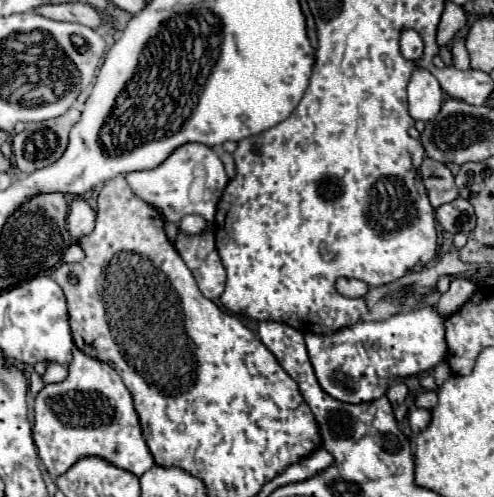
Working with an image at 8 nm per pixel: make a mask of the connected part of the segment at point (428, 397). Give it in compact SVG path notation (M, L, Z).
M423 391L415 397L415 405L417 407L425 407L425 409L433 409L437 405L437 393L435 391Z

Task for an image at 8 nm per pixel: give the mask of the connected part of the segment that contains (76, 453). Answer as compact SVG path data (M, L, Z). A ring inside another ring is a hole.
M79 349L73 351L69 377L63 383L45 385L33 401L33 413L33 439L39 457L53 479L63 475L83 457L103 457L107 463L135 473L137 477L155 465L143 441L129 389L109 363L93 359Z

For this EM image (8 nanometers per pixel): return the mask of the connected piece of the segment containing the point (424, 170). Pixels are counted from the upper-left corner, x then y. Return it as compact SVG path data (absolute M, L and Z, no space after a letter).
M425 157L421 167L419 167L419 175L425 183L427 197L433 205L433 209L437 209L445 203L451 203L453 199L459 197L453 173L449 171L449 167L445 163L439 163L439 161Z

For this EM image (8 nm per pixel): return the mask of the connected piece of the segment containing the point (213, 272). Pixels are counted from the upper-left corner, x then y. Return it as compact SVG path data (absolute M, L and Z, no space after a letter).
M179 231L175 249L193 273L201 293L207 299L219 299L225 289L225 267L215 247L215 235L211 231L199 235L185 235Z

